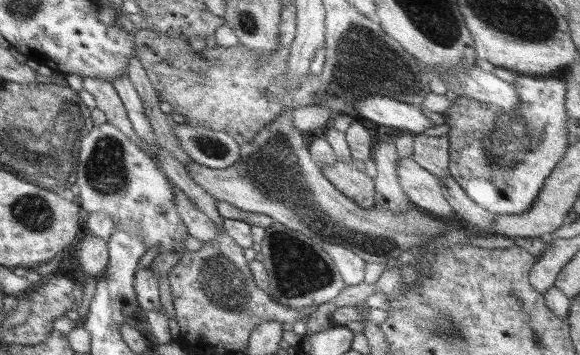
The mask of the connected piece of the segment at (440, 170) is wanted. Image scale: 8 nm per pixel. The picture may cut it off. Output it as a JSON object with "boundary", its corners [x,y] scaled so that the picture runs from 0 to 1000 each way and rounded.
{"boundary":[[[707,380],[710,392],[710,448],[745,487],[748,499],[772,499],[772,397],[769,380],[734,386],[734,380]]]}

